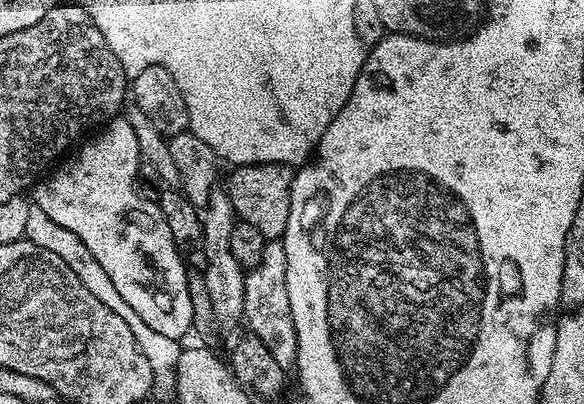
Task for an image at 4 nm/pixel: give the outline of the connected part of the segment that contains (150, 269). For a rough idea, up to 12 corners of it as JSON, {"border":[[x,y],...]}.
{"border":[[113,117],[37,180],[146,327],[192,329],[188,268]]}

